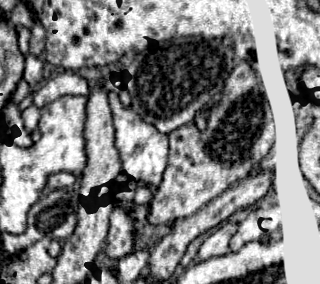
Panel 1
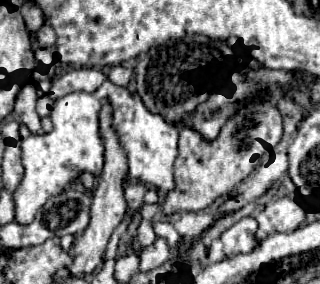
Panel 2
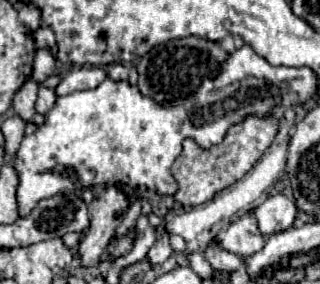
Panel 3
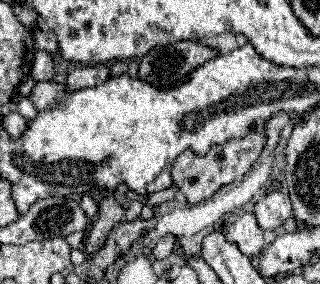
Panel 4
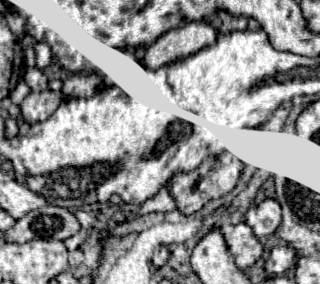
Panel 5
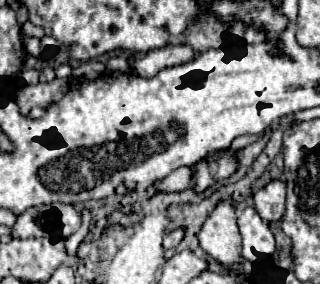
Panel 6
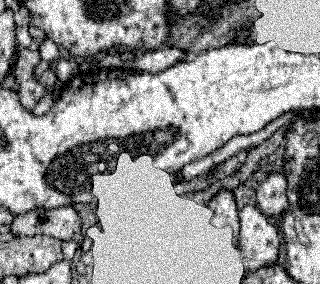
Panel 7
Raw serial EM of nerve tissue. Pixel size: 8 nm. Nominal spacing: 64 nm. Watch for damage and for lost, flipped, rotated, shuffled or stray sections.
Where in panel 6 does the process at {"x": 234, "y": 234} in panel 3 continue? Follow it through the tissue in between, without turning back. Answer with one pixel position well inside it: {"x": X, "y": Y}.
{"x": 258, "y": 241}

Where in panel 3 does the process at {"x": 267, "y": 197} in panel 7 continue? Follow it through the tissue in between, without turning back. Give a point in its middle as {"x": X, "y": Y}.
{"x": 277, "y": 213}

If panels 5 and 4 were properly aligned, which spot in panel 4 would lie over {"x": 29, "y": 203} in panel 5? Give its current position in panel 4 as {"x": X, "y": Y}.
{"x": 34, "y": 195}

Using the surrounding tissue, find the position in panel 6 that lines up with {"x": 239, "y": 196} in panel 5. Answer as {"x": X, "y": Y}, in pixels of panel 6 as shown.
{"x": 248, "y": 182}

